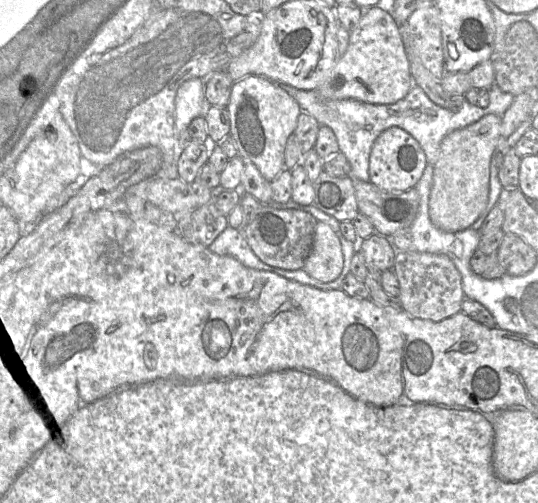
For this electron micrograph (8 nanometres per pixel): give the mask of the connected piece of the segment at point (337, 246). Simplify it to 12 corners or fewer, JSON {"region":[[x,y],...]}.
{"region":[[318,221],[303,269],[334,281],[344,265],[339,238]]}

